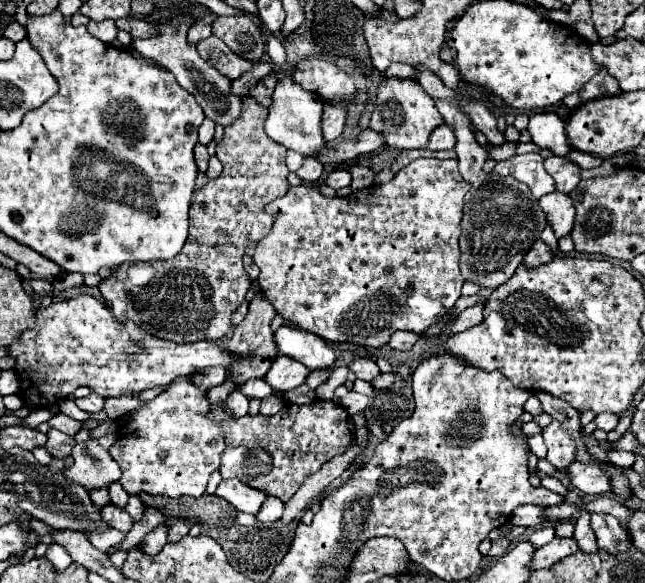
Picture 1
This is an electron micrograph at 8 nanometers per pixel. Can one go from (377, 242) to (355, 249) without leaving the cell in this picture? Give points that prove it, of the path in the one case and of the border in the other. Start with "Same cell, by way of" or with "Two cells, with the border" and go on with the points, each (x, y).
Same cell, by way of (365, 238)

